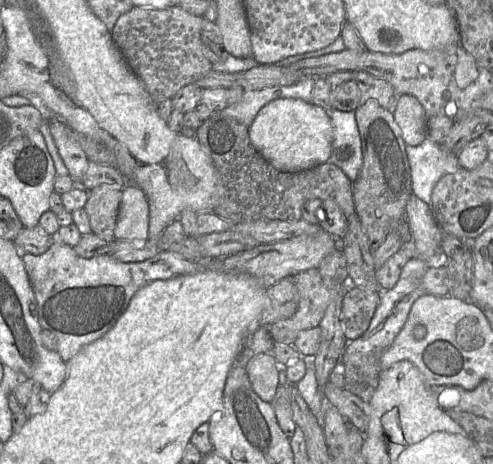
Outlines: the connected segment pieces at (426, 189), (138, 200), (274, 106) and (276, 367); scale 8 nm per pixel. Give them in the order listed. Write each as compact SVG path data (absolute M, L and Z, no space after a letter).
M426 138L418 146L405 146L409 161L413 194L431 203L433 187L441 177L458 171L458 155Z
M134 184L123 189L115 240L147 240L149 235L149 204L144 191Z
M297 98L275 99L263 106L249 127L258 153L273 167L299 172L325 163L332 153L333 127L325 109Z
M261 353L246 364L253 390L265 402L270 403L279 386L280 365L273 354Z

